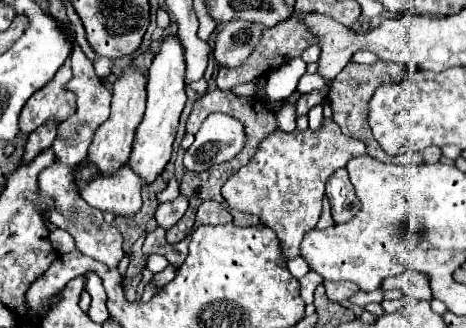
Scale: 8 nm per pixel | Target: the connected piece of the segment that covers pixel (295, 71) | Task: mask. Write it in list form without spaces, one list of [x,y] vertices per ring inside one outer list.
[[[300,57],[290,59],[288,63],[284,63],[278,69],[272,69],[268,73],[268,81],[266,81],[266,95],[272,101],[282,101],[288,99],[298,85],[298,79],[306,73],[306,63]]]

